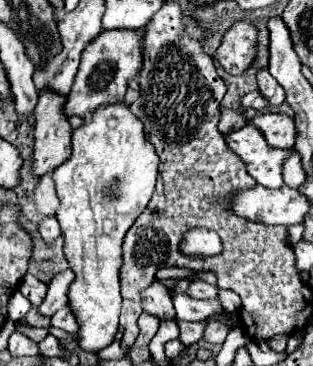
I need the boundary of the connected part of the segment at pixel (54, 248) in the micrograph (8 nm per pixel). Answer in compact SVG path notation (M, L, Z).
M35 230L33 232L33 256L29 260L29 274L37 276L41 282L49 284L55 274L67 270L69 264L65 264L65 256L63 256L61 248L63 248L61 236L53 244L45 244L45 240Z

